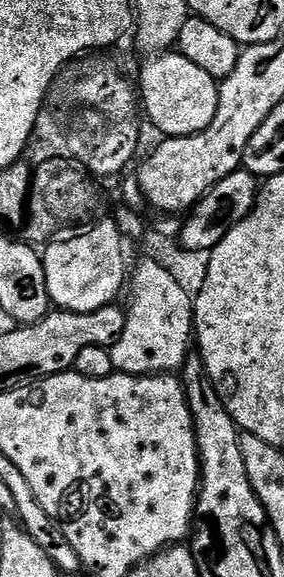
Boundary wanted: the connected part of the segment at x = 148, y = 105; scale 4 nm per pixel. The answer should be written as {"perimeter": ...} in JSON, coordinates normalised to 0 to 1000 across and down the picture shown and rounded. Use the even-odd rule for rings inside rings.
{"perimeter":[[[560,92],[542,97],[535,109],[504,116],[504,161],[496,154],[496,185],[514,205],[532,210],[574,237],[641,237],[687,234],[743,215],[771,187],[771,144],[722,120],[680,113],[665,99],[627,92]]]}

